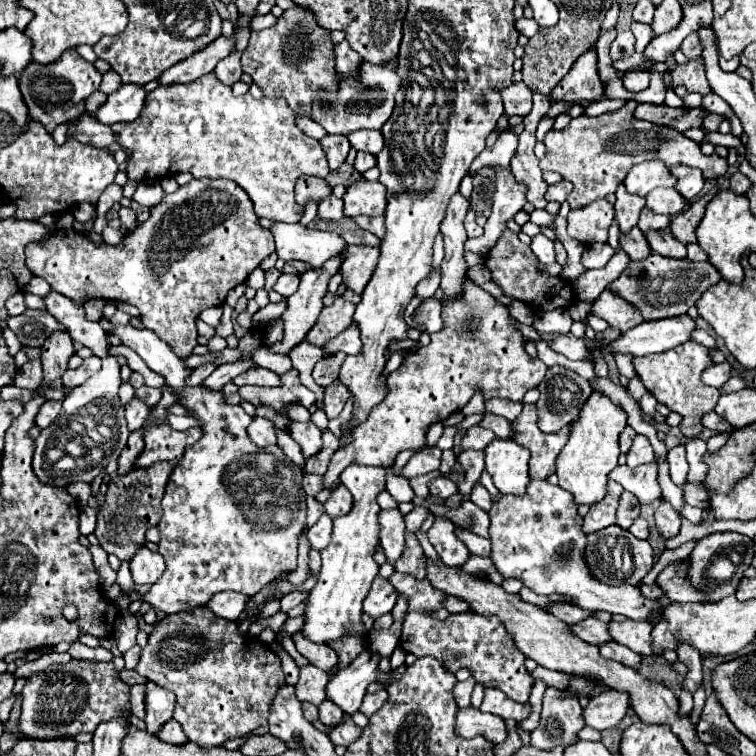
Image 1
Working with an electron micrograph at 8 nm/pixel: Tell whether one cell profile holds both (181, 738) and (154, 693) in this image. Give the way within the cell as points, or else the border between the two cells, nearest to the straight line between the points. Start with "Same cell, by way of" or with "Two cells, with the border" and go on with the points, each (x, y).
Two cells, with the border (157, 736), (160, 733), (162, 726), (166, 724), (167, 721), (173, 719)

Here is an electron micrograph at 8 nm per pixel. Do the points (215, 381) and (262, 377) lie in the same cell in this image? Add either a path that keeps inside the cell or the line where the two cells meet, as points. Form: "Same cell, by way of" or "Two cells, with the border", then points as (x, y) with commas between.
Two cells, with the border (232, 382), (232, 380), (234, 380), (236, 376), (239, 376), (240, 374), (247, 372), (248, 370), (259, 367)

